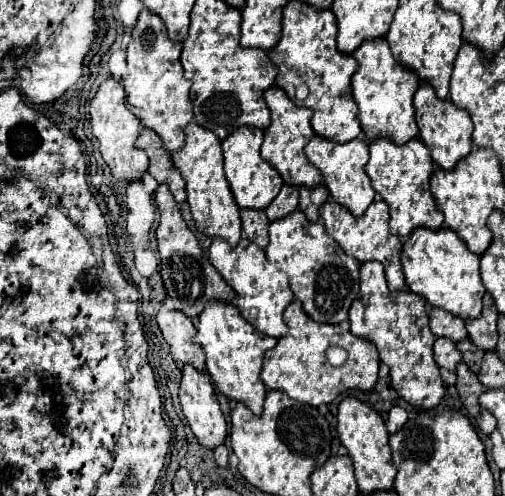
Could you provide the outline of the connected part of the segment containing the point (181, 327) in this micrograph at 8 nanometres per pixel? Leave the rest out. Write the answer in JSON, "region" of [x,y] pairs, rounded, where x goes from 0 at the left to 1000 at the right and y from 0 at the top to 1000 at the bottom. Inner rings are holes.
{"region":[[[323,613],[323,625],[311,633],[311,653],[350,730],[382,734],[390,746],[406,746],[406,710],[386,685],[390,661],[374,637],[354,625],[331,625]]]}

